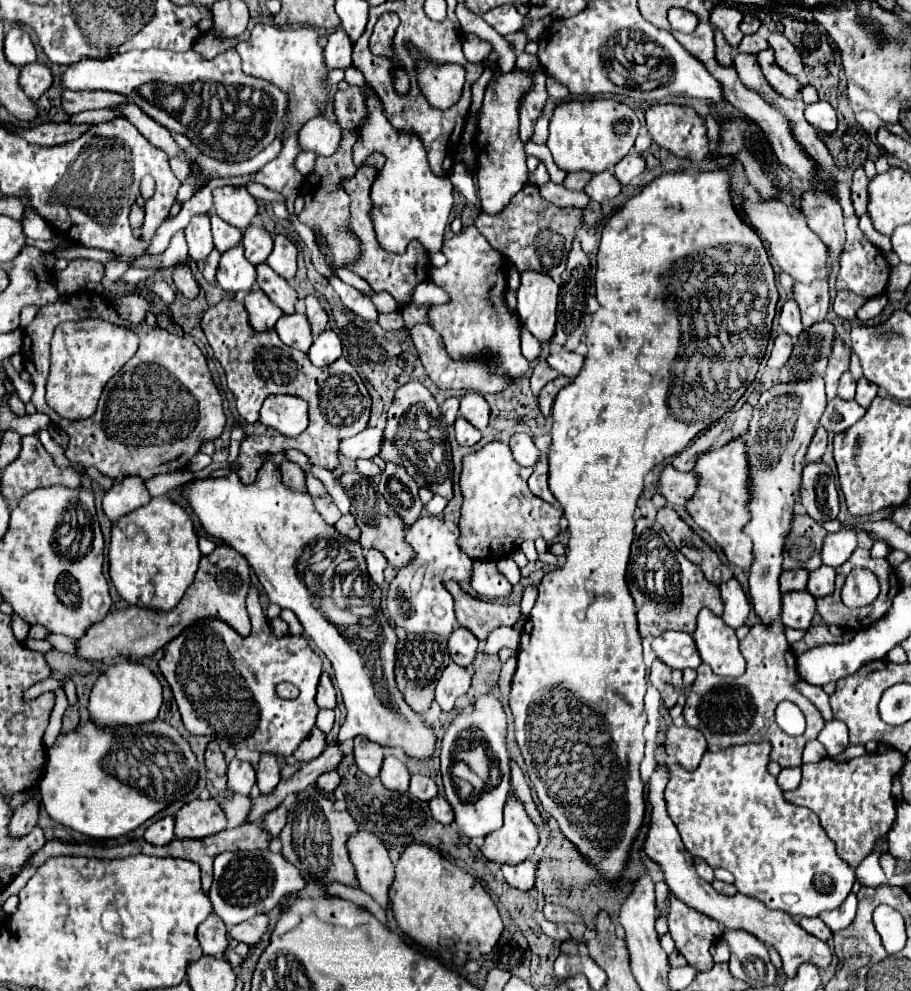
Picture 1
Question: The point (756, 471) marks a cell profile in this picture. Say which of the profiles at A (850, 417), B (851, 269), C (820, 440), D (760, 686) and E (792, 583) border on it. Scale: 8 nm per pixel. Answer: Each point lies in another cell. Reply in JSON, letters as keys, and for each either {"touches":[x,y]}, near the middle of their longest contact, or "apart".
{"A":{"touches":[822,413]},"B":"apart","C":{"touches":[809,444]},"D":{"touches":[769,623]},"E":{"touches":[779,582]}}

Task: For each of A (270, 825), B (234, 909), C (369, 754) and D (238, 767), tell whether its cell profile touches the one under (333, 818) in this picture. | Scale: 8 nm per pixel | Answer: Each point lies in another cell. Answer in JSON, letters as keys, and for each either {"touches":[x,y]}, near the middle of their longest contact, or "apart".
{"A":{"touches":[284,826]},"B":{"touches":[300,875]},"C":"apart","D":"apart"}

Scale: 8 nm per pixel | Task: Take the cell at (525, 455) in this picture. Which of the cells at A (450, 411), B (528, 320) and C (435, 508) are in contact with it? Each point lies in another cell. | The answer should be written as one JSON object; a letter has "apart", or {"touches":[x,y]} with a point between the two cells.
{"A":"apart","B":"apart","C":"apart"}

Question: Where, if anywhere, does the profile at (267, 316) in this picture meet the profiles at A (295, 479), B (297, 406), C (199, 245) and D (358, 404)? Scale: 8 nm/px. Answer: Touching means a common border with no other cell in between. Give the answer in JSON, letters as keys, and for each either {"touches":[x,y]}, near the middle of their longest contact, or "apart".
{"A":"apart","B":"apart","C":"apart","D":{"touches":[250,324]}}

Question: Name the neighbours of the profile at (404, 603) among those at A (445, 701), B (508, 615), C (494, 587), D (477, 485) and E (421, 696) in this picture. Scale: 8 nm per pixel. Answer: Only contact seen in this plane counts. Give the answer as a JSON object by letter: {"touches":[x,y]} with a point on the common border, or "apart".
{"A":"apart","B":{"touches":[452,599]},"C":{"touches":[472,571]},"D":{"touches":[458,544]},"E":{"touches":[422,633]}}

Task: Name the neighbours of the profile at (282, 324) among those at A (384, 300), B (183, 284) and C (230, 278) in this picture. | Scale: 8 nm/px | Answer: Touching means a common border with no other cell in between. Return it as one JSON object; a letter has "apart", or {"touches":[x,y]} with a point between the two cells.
{"A":"apart","B":"apart","C":"apart"}

